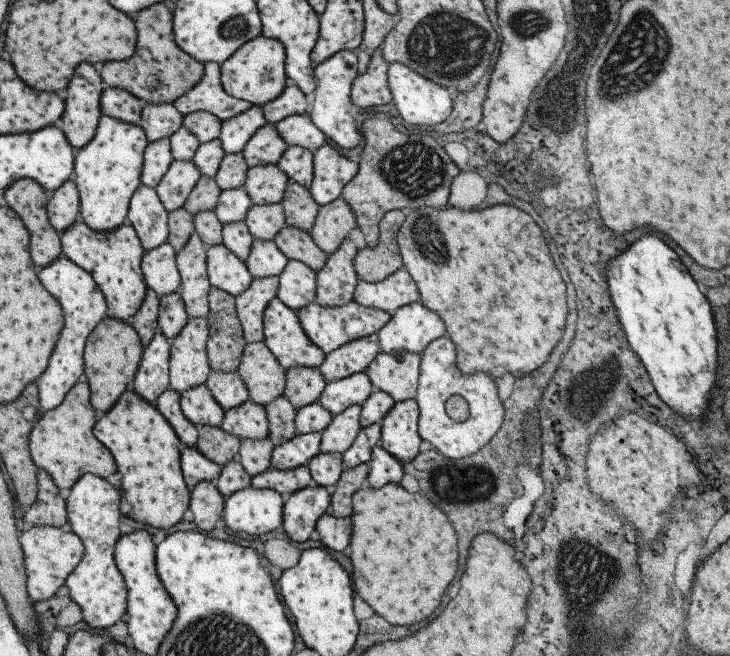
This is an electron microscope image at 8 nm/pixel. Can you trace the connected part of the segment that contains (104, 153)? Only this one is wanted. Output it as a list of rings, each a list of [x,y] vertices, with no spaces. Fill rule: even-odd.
[[[99,115],[94,139],[74,158],[73,177],[80,200],[80,220],[94,232],[111,232],[127,224],[128,206],[141,186],[143,155],[148,147],[144,130],[107,115]]]

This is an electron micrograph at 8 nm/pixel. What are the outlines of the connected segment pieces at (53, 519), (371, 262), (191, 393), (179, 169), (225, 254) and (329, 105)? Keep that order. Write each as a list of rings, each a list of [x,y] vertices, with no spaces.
[[[39,469],[36,476],[37,498],[24,515],[24,521],[36,525],[67,528],[66,500],[46,470]]]
[[[392,210],[379,223],[379,242],[374,248],[360,249],[355,257],[355,270],[359,280],[378,283],[403,268],[403,259],[397,244],[397,235],[407,212]]]
[[[205,385],[190,388],[180,396],[182,414],[194,426],[220,428],[225,412],[220,408],[220,404],[214,400],[210,390]]]
[[[173,160],[155,189],[168,213],[183,207],[200,178],[200,170],[192,161]]]
[[[223,243],[207,247],[207,272],[211,287],[220,288],[235,298],[253,283],[247,266]]]
[[[342,50],[325,62],[314,66],[316,89],[310,97],[310,122],[330,138],[332,144],[342,149],[353,149],[363,141],[356,127],[355,109],[351,100],[351,89],[358,74],[358,58],[353,50]]]

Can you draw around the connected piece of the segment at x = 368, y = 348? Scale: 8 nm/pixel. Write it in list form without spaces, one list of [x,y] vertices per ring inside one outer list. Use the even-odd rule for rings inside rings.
[[[377,334],[358,338],[326,355],[319,372],[327,383],[338,381],[365,372],[381,352]]]

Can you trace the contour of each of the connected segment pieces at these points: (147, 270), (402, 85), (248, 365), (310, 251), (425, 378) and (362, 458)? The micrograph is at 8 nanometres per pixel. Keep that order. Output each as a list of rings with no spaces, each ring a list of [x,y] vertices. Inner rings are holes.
[[[168,242],[159,248],[145,252],[141,270],[147,289],[160,297],[179,291],[180,272],[178,272],[177,254]]]
[[[396,62],[388,66],[388,84],[393,98],[393,104],[396,104],[398,112],[408,124],[414,126],[434,126],[441,124],[448,119],[453,110],[453,93],[446,88],[434,84],[432,80],[426,80],[418,72],[410,70],[406,64]]]
[[[264,342],[246,344],[237,372],[248,388],[250,400],[260,406],[284,395],[287,370],[278,364]]]
[[[286,225],[281,232],[278,232],[274,242],[288,260],[298,260],[315,273],[324,268],[329,258],[314,243],[310,234],[292,226]]]
[[[438,338],[434,342],[430,342],[421,353],[418,389],[416,390],[415,400],[419,410],[417,432],[420,438],[428,441],[436,451],[440,452],[448,460],[464,459],[482,450],[492,440],[492,436],[500,430],[500,426],[504,422],[505,406],[498,398],[494,379],[490,378],[490,375],[484,374],[484,372],[476,372],[470,375],[462,374],[457,368],[456,350],[454,350],[454,342],[450,338]],[[452,394],[460,394],[470,404],[470,418],[466,422],[454,422],[446,414],[444,404],[446,404],[446,400]]]
[[[376,423],[366,428],[361,428],[354,443],[342,454],[343,470],[352,470],[360,464],[369,463],[373,449],[380,445],[381,424]]]

